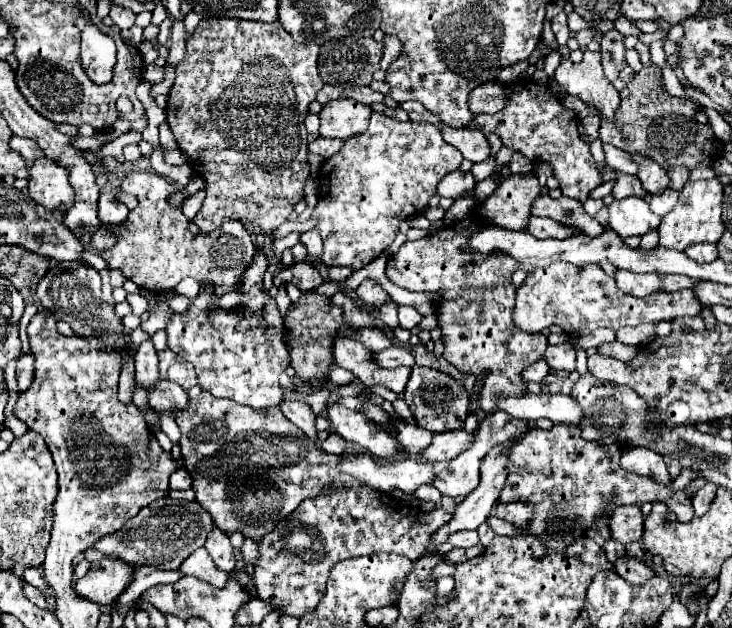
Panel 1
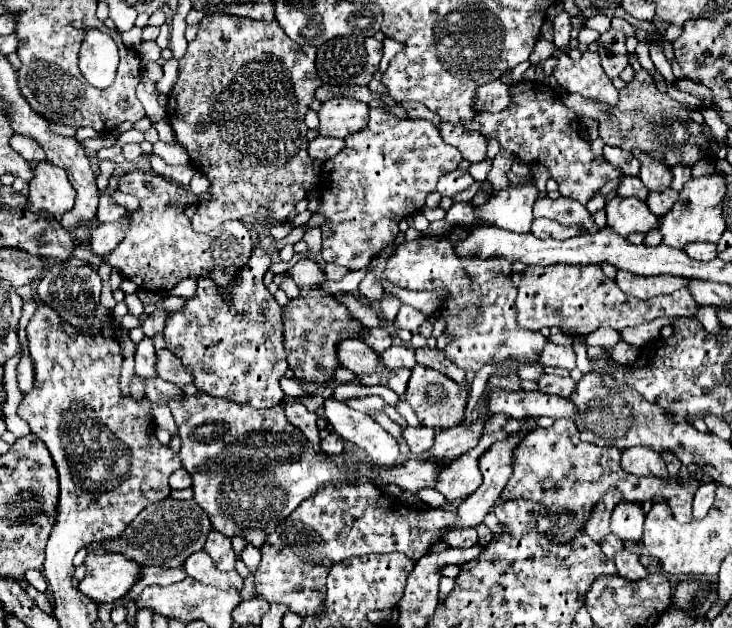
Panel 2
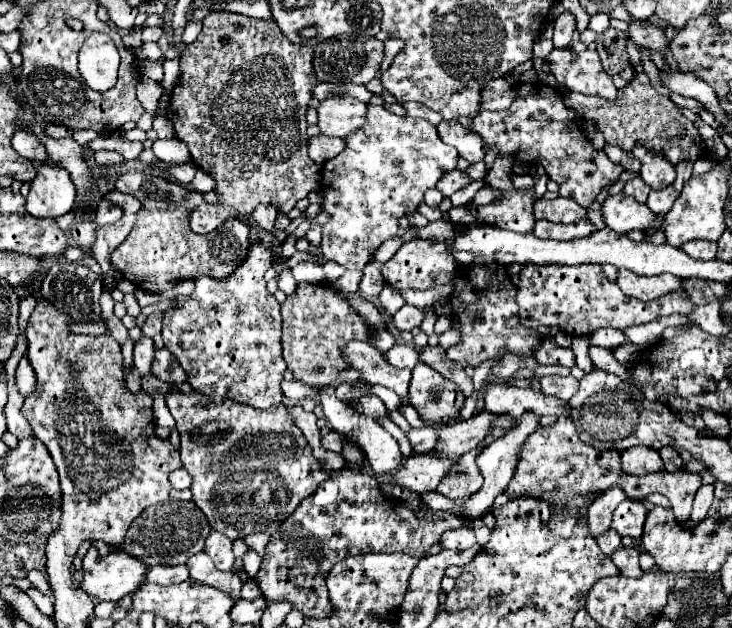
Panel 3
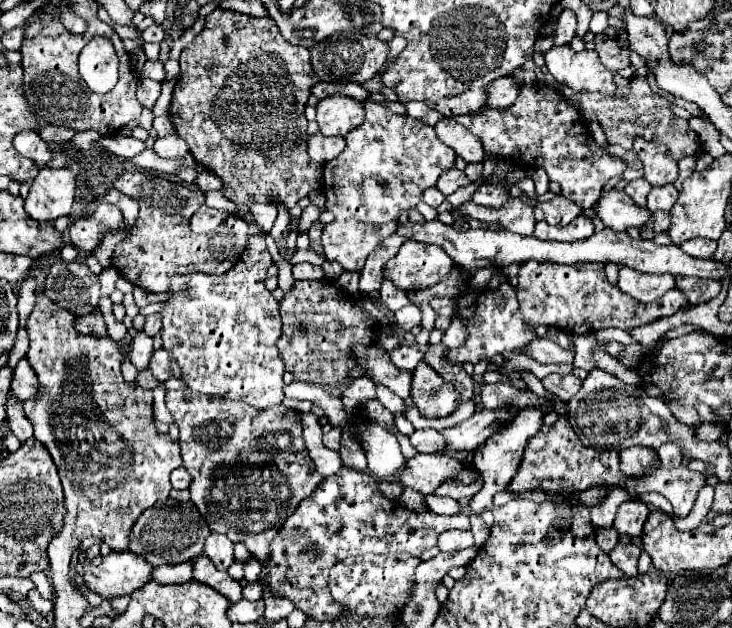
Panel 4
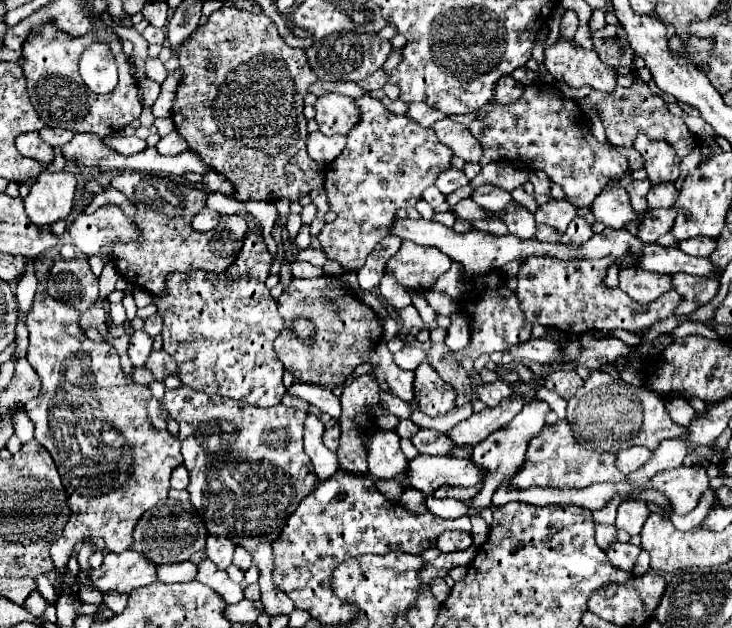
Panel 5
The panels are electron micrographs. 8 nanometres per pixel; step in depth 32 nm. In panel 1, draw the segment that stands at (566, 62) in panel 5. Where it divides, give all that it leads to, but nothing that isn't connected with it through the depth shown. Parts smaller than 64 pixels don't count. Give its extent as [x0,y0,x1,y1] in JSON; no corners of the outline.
[554,52,618,120]

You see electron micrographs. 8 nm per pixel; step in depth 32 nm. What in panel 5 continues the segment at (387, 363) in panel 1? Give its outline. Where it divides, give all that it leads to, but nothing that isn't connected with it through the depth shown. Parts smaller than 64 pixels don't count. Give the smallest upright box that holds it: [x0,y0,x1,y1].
[394,344,426,370]

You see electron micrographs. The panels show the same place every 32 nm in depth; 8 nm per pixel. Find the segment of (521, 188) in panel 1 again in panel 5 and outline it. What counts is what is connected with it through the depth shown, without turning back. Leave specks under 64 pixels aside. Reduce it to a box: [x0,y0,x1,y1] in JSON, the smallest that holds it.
[450,198,536,240]

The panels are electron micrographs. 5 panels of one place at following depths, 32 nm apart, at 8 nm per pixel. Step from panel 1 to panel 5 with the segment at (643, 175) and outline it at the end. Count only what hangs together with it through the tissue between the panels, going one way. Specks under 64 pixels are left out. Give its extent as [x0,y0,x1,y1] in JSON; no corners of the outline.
[634,132,680,184]

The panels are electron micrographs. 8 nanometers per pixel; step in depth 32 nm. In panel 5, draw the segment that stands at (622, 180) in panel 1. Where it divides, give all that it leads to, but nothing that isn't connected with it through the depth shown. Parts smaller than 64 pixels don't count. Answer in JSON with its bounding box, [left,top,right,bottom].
[626,180,650,214]

